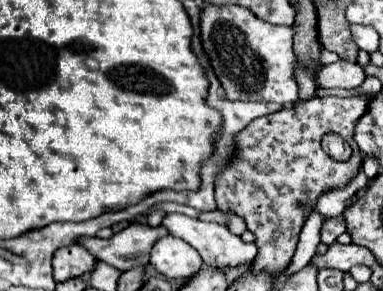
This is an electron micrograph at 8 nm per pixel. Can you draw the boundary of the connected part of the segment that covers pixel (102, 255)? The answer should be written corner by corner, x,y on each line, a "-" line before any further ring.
133,222
119,234
113,234
109,240
93,236
87,240
77,240
77,244
87,246
87,252
91,252
97,260
125,272
135,266
145,266
149,262
151,246
165,234
169,232
163,226
151,228
149,224

